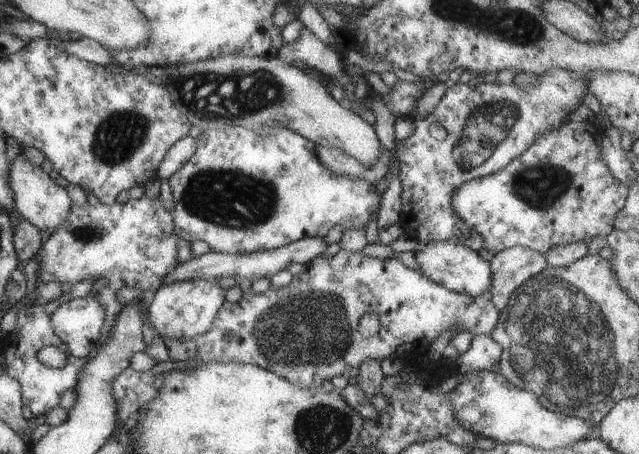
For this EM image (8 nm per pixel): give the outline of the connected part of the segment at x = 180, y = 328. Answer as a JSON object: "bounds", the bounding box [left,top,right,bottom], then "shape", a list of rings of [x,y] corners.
{"bounds":[147,279,225,340],"shape":[[[218,279],[174,282],[160,286],[151,296],[147,307],[147,320],[163,340],[192,340],[214,326],[216,314],[225,301],[225,290],[218,287]]]}

